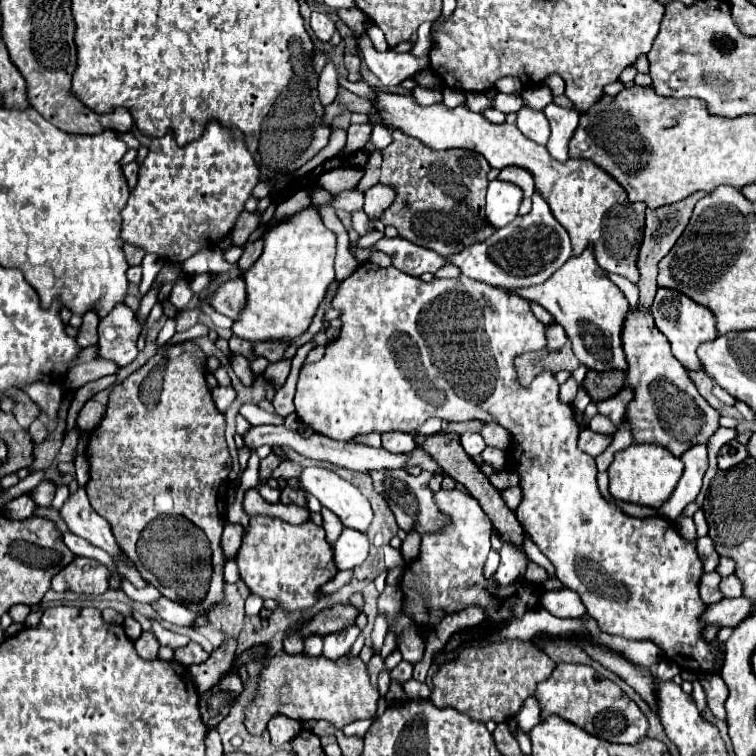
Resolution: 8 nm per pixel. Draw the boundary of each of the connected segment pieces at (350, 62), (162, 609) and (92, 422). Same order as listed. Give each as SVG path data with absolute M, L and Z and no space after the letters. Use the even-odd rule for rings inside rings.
M347 53L347 55L345 55L347 77L349 77L351 81L359 81L359 79L361 79L361 73L359 73L359 63L361 63L359 55L351 55L351 53Z
M161 597L159 601L155 601L153 609L159 613L159 617L163 621L169 621L169 623L175 623L175 625L189 627L195 621L195 613L193 611L189 611L187 607L181 607L179 603L173 603L167 597Z
M89 399L77 417L77 425L81 427L81 431L93 431L99 425L99 421L103 419L103 413L105 413L105 407L101 403Z

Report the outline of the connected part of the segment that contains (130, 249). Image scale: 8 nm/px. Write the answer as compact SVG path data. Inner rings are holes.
M125 245L125 257L127 257L127 263L129 265L141 265L143 257L145 257L145 251L141 251L141 247L133 247L133 245Z

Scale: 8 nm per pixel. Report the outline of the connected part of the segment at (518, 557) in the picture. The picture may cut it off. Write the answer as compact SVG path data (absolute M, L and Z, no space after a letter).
M503 543L501 565L499 565L497 573L493 575L493 581L497 587L507 587L507 585L515 583L517 579L523 579L525 569L527 569L525 555L515 551L515 547L509 547L509 543Z

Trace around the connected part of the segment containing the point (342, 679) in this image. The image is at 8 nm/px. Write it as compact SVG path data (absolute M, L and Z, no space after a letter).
M279 651L275 657L269 657L259 671L257 695L245 709L245 727L251 735L263 735L269 719L285 715L297 721L325 719L337 729L343 729L357 719L373 719L377 713L377 701L379 691L371 685L367 665L359 657L343 655L333 661L323 655L311 657L307 653L289 655Z

